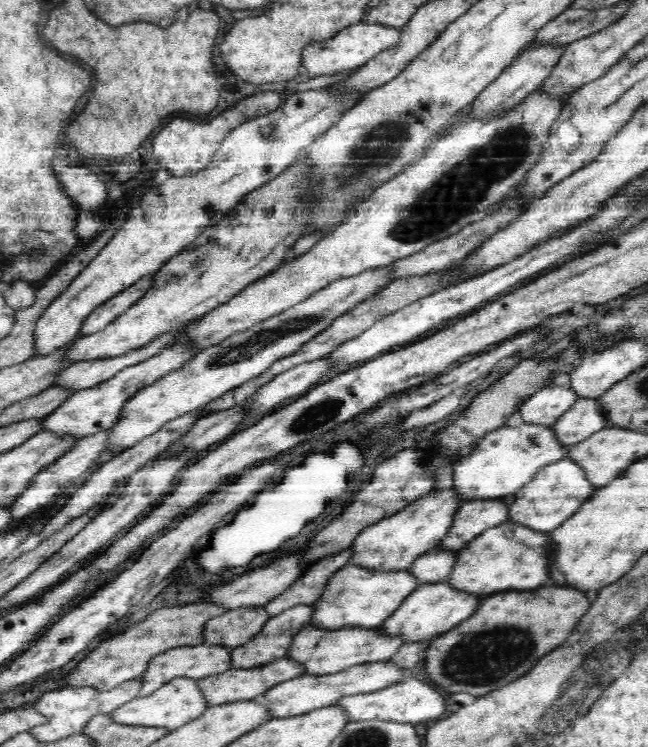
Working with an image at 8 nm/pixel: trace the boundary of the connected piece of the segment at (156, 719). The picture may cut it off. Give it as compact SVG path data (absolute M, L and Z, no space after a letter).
M178 677L170 679L161 687L152 691L149 695L141 695L130 699L124 706L109 712L111 720L117 724L130 726L154 726L158 729L168 729L173 731L179 726L184 726L187 722L198 718L203 712L210 708L210 704L205 702L201 691L198 689L196 679L188 677Z

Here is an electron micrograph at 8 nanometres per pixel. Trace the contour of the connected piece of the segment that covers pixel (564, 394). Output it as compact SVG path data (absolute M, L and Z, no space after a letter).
M565 382L529 396L519 406L519 413L526 425L551 427L578 399L577 394L570 389L570 384Z

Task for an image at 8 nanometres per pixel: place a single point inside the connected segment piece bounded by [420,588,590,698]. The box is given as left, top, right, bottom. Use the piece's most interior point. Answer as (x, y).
(520, 626)

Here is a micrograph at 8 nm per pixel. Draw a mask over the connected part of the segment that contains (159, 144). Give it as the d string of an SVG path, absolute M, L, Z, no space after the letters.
M275 91L259 92L250 98L238 100L234 106L222 112L208 122L192 122L186 118L174 118L152 144L152 152L158 158L160 166L171 172L171 176L191 175L207 167L213 162L213 154L219 149L226 135L243 122L256 118L258 115L268 114L276 110L280 103L280 95Z

